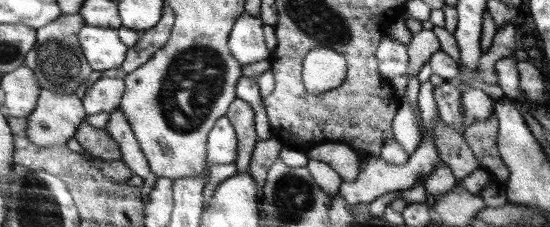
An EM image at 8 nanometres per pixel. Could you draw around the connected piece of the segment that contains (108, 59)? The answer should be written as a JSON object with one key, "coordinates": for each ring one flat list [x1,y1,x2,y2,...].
{"coordinates":[[86,24,79,34,84,57,91,67,102,72,110,68,121,67,127,58,128,46,120,41,116,29,89,26]]}

